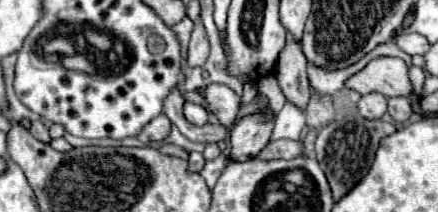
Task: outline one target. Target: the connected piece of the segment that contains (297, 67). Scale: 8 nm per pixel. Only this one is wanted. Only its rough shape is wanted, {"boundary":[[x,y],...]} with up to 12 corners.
{"boundary":[[300,45],[278,57],[282,93],[300,111],[310,101],[306,57]]}

